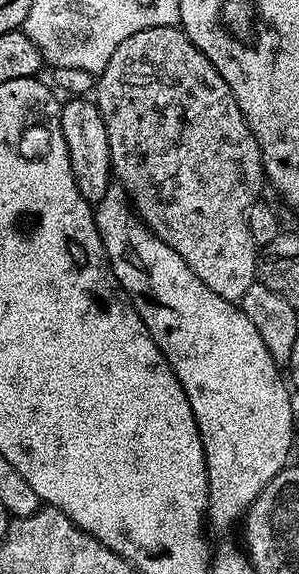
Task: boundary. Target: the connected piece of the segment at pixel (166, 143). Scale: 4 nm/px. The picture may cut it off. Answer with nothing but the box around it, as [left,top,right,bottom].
[93,26,265,304]

